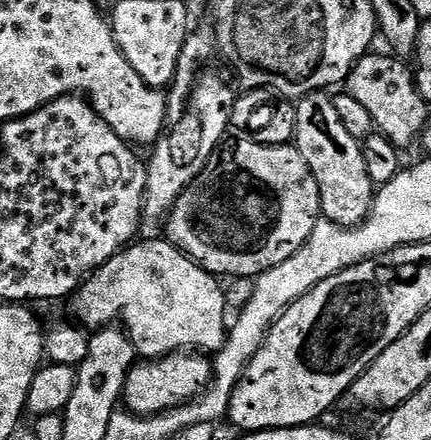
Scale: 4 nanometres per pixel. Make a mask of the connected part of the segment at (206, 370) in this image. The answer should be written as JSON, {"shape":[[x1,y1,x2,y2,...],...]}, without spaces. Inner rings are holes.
{"shape":[[180,351,156,359,145,359,134,364,127,375,123,405,138,417,153,417,200,397,212,380,213,366,210,358,197,351]]}

